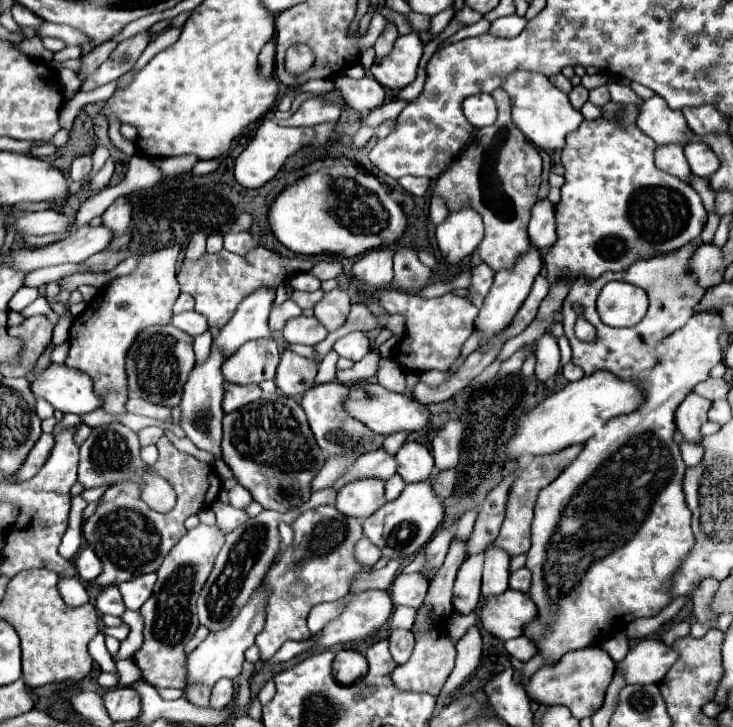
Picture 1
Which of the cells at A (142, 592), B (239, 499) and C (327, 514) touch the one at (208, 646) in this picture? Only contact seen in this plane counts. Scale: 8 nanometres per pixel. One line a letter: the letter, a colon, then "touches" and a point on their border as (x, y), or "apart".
A: apart
B: apart
C: touches (265, 610)

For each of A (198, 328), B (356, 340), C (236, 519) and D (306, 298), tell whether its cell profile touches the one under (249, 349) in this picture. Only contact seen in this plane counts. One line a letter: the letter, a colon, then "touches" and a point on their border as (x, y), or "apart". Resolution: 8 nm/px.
A: apart
B: apart
C: apart
D: apart

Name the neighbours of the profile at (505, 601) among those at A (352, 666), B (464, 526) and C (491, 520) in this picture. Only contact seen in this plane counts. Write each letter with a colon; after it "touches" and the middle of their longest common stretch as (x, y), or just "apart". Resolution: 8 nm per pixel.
A: apart
B: apart
C: apart

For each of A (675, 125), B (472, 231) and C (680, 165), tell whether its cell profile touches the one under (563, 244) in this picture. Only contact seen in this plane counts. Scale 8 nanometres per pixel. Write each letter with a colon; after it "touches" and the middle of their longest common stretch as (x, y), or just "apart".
A: touches (645, 134)
B: apart
C: touches (667, 172)

